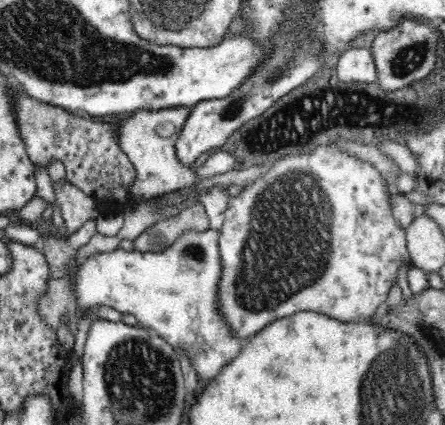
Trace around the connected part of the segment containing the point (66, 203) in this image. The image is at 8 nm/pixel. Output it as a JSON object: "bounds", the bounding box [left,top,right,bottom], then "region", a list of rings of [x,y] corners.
{"bounds":[54,184,98,235],"region":[[[71,184],[65,185],[63,188],[60,188],[60,186],[54,186],[54,188],[70,235],[74,235],[88,217],[98,216],[95,211],[94,198],[82,193]]]}

